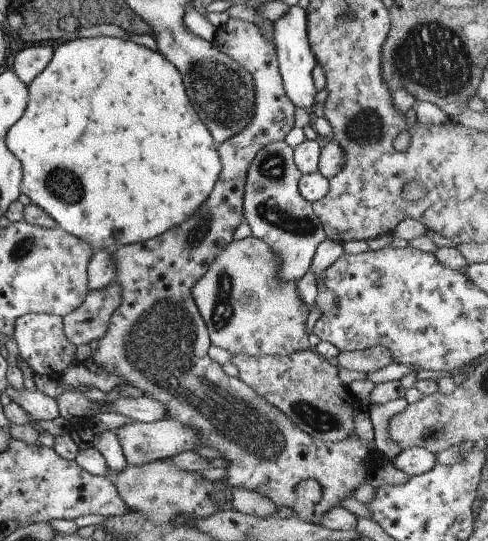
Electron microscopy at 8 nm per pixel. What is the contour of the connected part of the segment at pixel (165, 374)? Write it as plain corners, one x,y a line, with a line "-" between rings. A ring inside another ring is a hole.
228,17
227,21
216,29
216,34
214,35
212,44
214,44
214,46
220,52
230,55
232,60
239,62
252,75
255,92
255,111
253,112
253,117
251,118
251,121
238,134
227,138
224,142
221,142
216,146
217,155
219,156
221,164
218,180
214,183
213,189
207,196
207,199
193,212
192,215
190,215
184,222
181,222
178,226
175,226
173,229
164,231
162,234
160,234
160,236
149,238
144,242
117,247
116,250
112,250
116,267
114,281
116,281
121,286
121,301
117,306
117,309
114,310
114,312
111,314
107,326
107,331
98,341
99,346
96,348
96,351
93,353
93,355
90,355
90,360
95,362
98,366
101,366
105,370
105,373
115,374
119,377
122,376
122,378
128,380
132,386
136,386
143,392
147,392
148,398
163,402
167,408
167,418
179,420
183,425
196,429
204,446
207,445
222,452
222,454
224,454
222,458
230,462
229,466
225,468
226,478
220,480
223,484
222,488
225,492
227,492
226,490
229,490
230,487
245,488
246,490
257,492
260,494
260,496
269,498
277,507
286,506
291,508
297,514
297,518
306,520
310,523
318,524
319,516
325,510
328,510
332,507
338,507
338,502
340,502
340,499
352,496
352,491
354,488
364,482
364,478
371,472
369,467
372,462
372,453
370,453
372,451
367,450
364,443
362,444
354,432
351,435
348,435
345,439
335,443
311,437
309,434
306,434
306,432
302,432
302,430
300,430
300,428
298,428
293,422
290,422
284,413
281,413
280,410
274,408
274,406
272,406
269,402
266,402
264,397
256,395
255,392
247,384
244,384
238,377
229,377
226,375
226,373
222,371
220,365
215,363
207,355
207,349
210,346
207,328
190,294
192,285
206,272
206,269
213,261
213,258
216,257
217,254
230,241
234,240
233,230
243,221
243,186
245,185
246,169
248,163
251,161
251,158
254,158
257,150
261,149
265,144
274,141
282,141
284,136
286,136
286,134
288,134
290,129
293,127
292,112
294,110
294,106
292,102
290,102
290,99
286,96
285,90
283,89
272,41
271,43
266,42
266,40
264,40
262,37
261,32
259,32
258,28
256,28
256,26
253,24
242,19
-
308,479
315,480
320,485
322,493
321,499
317,502
316,506
312,508
312,510
310,510
310,506
302,504
302,502
296,498
296,485
299,482

